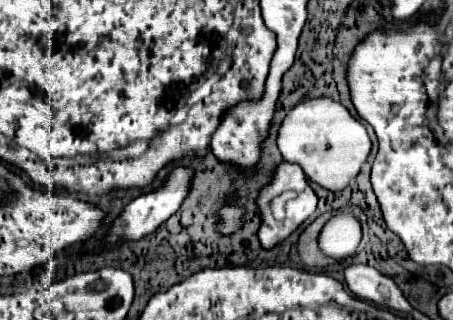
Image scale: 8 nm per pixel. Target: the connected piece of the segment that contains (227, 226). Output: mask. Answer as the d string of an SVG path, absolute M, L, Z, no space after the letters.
M224 205L220 209L220 233L234 233L242 227L244 209L240 205Z

